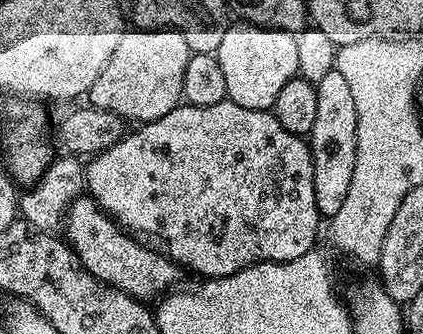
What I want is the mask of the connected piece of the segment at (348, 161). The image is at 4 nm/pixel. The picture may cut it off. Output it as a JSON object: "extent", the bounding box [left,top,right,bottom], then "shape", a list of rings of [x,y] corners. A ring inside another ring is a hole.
{"extent":[307,71,357,220],"shape":[[[337,71],[324,75],[317,83],[315,126],[311,126],[307,143],[313,155],[316,208],[331,220],[347,200],[351,174],[355,174],[357,153],[357,115],[355,97],[347,86],[347,78]]]}

